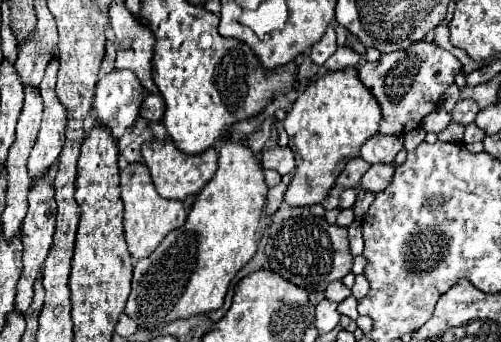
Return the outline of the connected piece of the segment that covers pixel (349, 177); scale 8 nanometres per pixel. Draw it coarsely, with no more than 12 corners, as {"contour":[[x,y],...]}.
{"contour":[[350,159],[336,179],[338,189],[354,189],[370,163]]}

